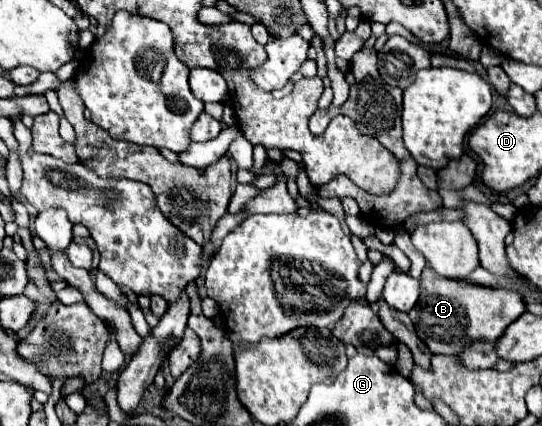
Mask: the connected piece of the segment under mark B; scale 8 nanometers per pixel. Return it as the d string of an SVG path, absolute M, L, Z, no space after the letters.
M426 266L420 276L420 302L416 302L408 316L414 322L416 334L426 342L432 354L458 354L474 340L496 342L504 328L520 314L524 314L524 300L520 294L448 280Z

